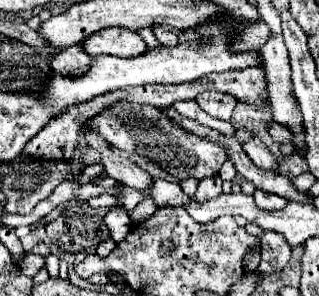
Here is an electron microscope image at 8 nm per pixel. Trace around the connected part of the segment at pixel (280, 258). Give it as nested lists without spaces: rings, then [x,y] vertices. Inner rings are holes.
[[[263,231],[261,235],[261,251],[263,251],[263,257],[257,271],[265,275],[281,271],[287,265],[291,255],[291,247],[287,245],[287,241],[283,241],[279,233],[267,233],[267,231]]]

